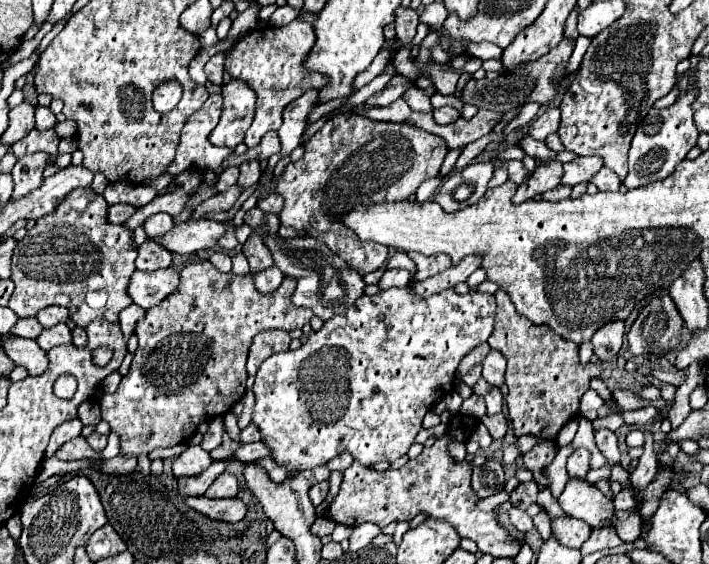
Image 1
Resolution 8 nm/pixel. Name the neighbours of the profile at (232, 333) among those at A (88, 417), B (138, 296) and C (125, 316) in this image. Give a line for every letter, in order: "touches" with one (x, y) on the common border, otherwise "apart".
A: touches (100, 409)
B: touches (169, 294)
C: touches (138, 320)

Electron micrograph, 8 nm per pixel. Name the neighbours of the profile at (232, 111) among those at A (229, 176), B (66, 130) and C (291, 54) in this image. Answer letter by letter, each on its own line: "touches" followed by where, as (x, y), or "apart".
A: apart
B: apart
C: touches (255, 103)

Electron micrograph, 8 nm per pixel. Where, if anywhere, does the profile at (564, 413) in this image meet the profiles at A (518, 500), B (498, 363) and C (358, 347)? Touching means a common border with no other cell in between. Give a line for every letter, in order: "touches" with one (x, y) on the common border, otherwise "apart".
A: touches (536, 484)
B: touches (505, 361)
C: touches (494, 317)

